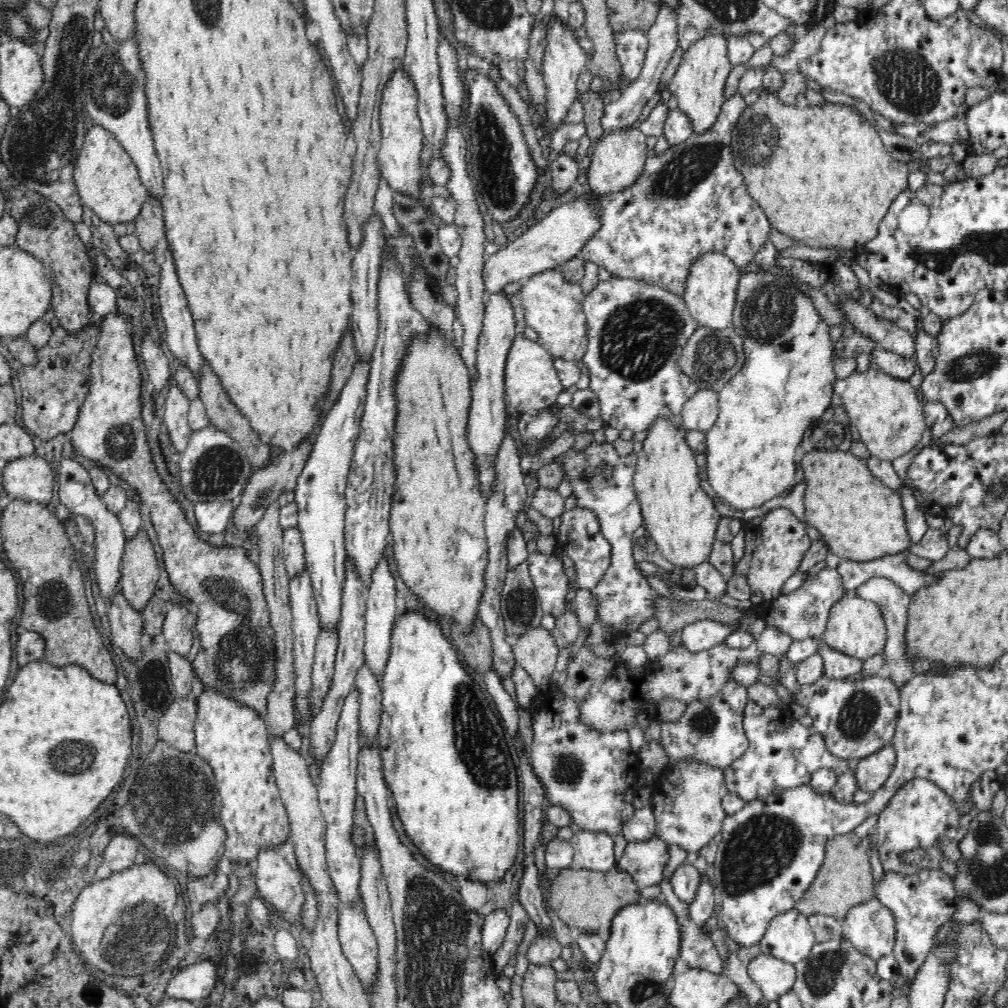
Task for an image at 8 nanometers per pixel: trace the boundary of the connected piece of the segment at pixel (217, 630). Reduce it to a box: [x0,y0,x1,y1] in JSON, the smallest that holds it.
[70,313,277,715]

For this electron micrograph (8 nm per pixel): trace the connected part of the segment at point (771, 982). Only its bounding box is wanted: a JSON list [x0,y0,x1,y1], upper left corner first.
[748,954,797,1002]

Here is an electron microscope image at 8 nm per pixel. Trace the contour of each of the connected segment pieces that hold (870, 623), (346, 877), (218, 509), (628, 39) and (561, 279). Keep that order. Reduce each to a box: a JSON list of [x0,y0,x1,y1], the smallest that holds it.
[[822,592,887,662],[317,686,361,905],[194,502,236,534],[614,30,649,82],[520,269,588,362]]

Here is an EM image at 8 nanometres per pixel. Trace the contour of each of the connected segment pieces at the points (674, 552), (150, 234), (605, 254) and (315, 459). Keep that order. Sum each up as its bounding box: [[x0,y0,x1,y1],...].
[[633,417,721,569],[134,196,165,253],[579,90,771,296],[295,360,371,632]]

